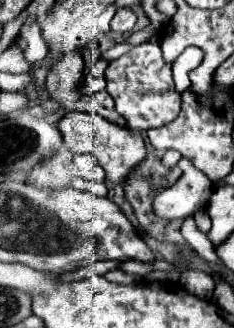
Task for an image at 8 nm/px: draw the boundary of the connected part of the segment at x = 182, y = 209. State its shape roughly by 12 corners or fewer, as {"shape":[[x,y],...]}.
{"shape":[[180,161],[182,177],[154,201],[162,219],[184,219],[206,205],[216,183]]}

